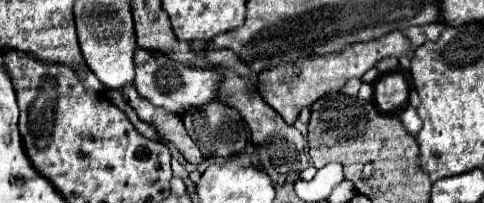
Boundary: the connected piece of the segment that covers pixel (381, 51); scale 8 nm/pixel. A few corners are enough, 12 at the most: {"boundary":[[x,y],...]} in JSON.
{"boundary":[[393,30],[341,52],[259,74],[265,102],[295,124],[301,108],[379,60],[411,56]]}

